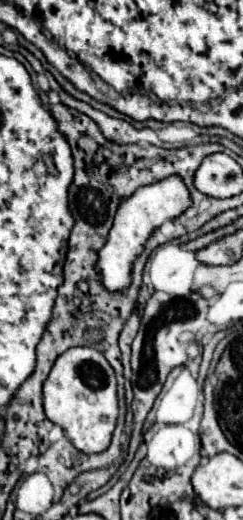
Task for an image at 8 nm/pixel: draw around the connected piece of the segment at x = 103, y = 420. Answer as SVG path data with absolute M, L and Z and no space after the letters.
M86 346L70 348L64 354L60 354L48 378L44 380L44 412L48 420L58 424L66 432L68 440L80 452L84 454L104 452L110 446L110 438L112 438L112 432L116 428L116 418L118 418L117 380L108 360L98 350L86 348Z

